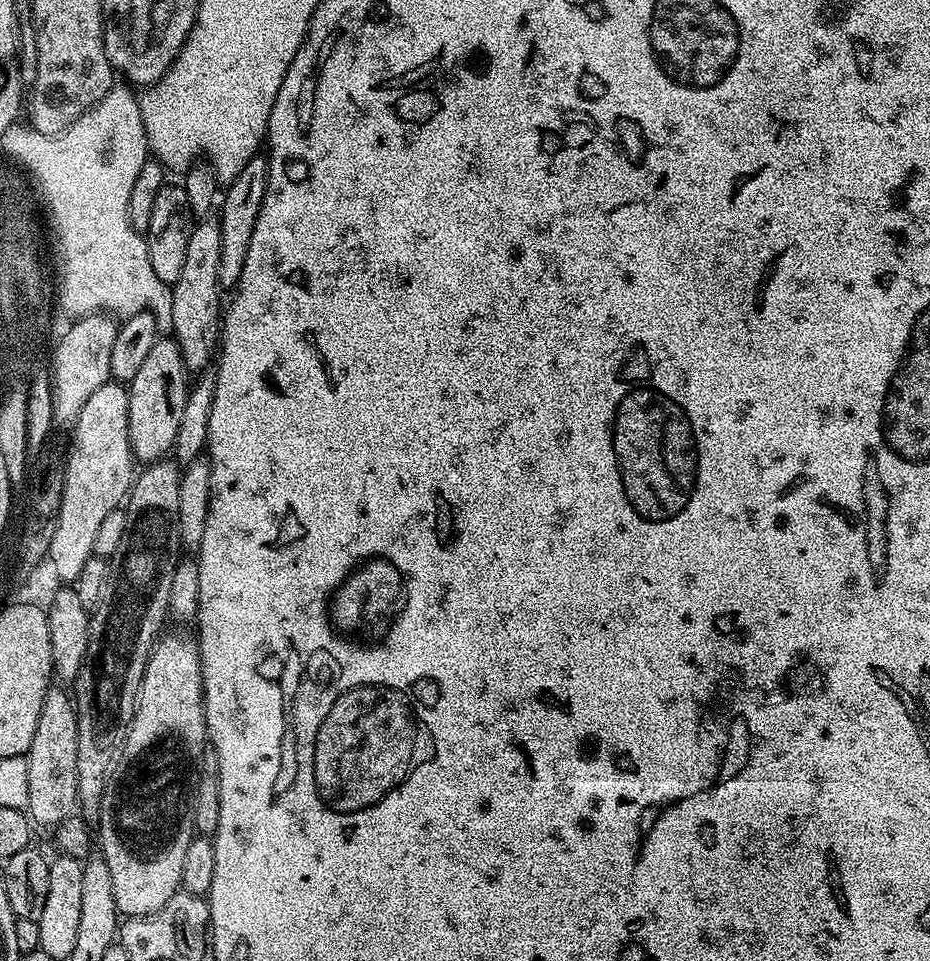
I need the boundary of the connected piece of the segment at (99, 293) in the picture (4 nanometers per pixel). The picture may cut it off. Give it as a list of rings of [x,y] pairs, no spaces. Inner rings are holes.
[[[113,83],[109,92],[86,114],[82,114],[66,130],[51,136],[36,132],[30,126],[17,127],[13,135],[14,147],[21,156],[29,158],[38,180],[34,183],[48,203],[56,236],[60,239],[60,260],[64,269],[60,272],[60,304],[72,318],[93,314],[111,314],[127,318],[139,312],[152,312],[156,327],[168,330],[172,327],[172,294],[169,285],[163,284],[150,266],[148,241],[134,230],[130,222],[130,190],[138,170],[150,159],[146,130],[142,126],[140,101],[137,93],[127,83]],[[80,276],[112,276],[112,288],[80,288]]]

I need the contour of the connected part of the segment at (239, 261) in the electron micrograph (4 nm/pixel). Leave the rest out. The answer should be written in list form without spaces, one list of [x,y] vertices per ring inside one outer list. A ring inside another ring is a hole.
[[[256,155],[242,166],[242,174],[238,174],[232,183],[227,185],[225,194],[218,204],[218,219],[222,230],[222,252],[218,258],[218,282],[221,289],[235,289],[240,281],[242,266],[246,266],[246,250],[250,250],[250,234],[254,234],[254,222],[258,220],[258,210],[262,206],[262,198],[266,192],[268,181],[268,162],[263,155]]]

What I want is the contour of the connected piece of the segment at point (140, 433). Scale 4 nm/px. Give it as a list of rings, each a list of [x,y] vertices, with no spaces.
[[[158,338],[150,354],[142,361],[138,374],[127,385],[128,390],[128,437],[132,455],[137,461],[163,460],[172,452],[178,434],[178,422],[186,406],[190,373],[182,362],[180,348],[175,339]]]

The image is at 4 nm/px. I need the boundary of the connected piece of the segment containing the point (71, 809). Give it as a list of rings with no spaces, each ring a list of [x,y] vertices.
[[[52,686],[49,687],[48,692],[46,694],[46,698],[43,699],[42,711],[38,716],[38,723],[35,726],[34,730],[34,739],[31,742],[30,750],[26,753],[28,758],[27,764],[27,812],[32,822],[35,825],[42,826],[51,826],[51,828],[57,827],[63,821],[67,820],[67,818],[75,813],[75,810],[78,806],[78,798],[77,798],[77,716],[76,716],[76,708],[75,701],[60,688],[56,688],[60,686]]]

